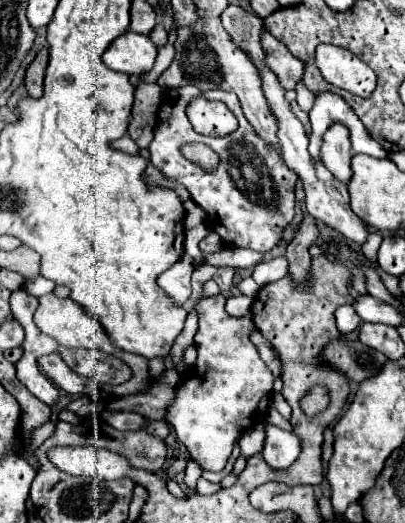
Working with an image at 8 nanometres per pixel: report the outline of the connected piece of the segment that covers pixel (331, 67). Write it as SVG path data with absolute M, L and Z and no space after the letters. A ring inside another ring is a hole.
M318 45L316 65L322 77L358 97L370 97L376 89L376 73L350 51L336 45Z

